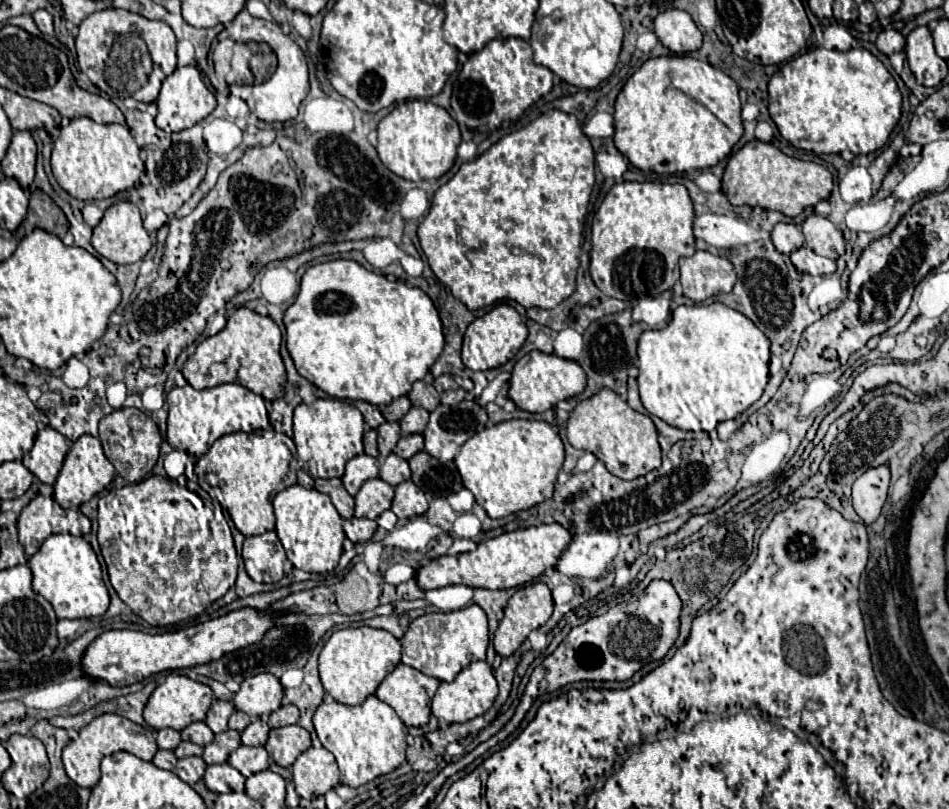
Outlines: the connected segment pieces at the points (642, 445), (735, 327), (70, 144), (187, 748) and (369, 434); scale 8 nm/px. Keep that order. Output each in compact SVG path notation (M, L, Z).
M603 388L593 398L575 406L567 422L567 440L573 448L593 452L607 466L607 470L621 480L635 480L661 466L661 448L653 420L635 412L609 388Z
M725 304L679 306L667 328L643 332L639 338L637 382L641 402L647 412L675 428L711 434L719 422L735 418L761 398L769 378L769 346L767 336L747 316Z
M75 118L69 120L65 126L61 126L61 134L53 144L53 154L51 154L51 166L53 166L53 176L59 182L59 186L69 192L73 198L79 200L91 200L91 198L111 198L117 192L123 192L127 188L133 188L139 180L139 176L145 170L145 164L139 156L139 146L135 138L131 136L129 128L123 124L97 124L91 118Z
M181 742L177 748L175 748L175 756L177 758L185 758L185 756L201 756L203 754L203 748L193 744L193 742Z
M367 430L363 436L363 446L365 446L365 454L377 458L379 450L377 450L377 432L375 430Z

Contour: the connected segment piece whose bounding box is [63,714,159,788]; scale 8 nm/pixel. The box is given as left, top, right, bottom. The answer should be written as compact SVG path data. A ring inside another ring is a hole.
M103 714L97 716L95 720L91 720L83 730L79 730L79 738L71 740L65 746L65 770L67 776L81 788L93 788L99 780L99 762L103 756L109 756L113 752L131 752L135 756L139 756L141 760L151 760L155 756L157 742L155 742L155 734L149 728L143 728L139 724L133 724L131 720L117 716L117 714Z

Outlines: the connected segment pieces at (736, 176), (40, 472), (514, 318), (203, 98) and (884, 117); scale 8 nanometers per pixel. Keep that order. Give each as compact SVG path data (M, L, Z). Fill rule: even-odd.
M759 140L747 142L741 150L737 150L729 158L723 174L723 192L733 206L761 206L765 210L777 210L789 218L795 218L805 208L829 198L831 190L833 174L825 166L785 156L773 144Z
M45 426L35 438L35 446L29 452L29 458L23 458L23 464L31 470L35 478L43 484L53 484L63 466L69 442L57 430Z
M499 304L485 316L473 320L463 338L463 364L469 370L491 370L511 360L527 340L527 326L519 312L509 304Z
M183 66L165 78L163 88L159 92L159 98L157 98L157 106L159 106L159 114L155 116L155 124L161 130L181 132L181 130L195 126L197 122L205 120L215 110L217 102L215 102L215 96L203 84L201 72L195 66Z
M815 48L815 50L809 50L801 56L795 56L793 60L789 60L787 64L783 64L783 68L773 74L773 78L769 80L769 114L773 118L773 122L777 124L781 136L791 142L795 148L799 150L807 150L807 152L815 152L815 154L841 154L843 150L851 150L855 154L871 154L879 148L883 148L895 128L895 124L899 122L901 118L901 92L897 88L897 82L895 78L889 74L889 70L871 54L867 52L865 48L857 48L857 50L847 50L847 52L839 52L839 50L827 50L827 48Z

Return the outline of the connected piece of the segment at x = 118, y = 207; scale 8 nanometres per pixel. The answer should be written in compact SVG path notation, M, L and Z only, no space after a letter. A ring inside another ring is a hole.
M117 202L113 206L109 206L101 218L101 222L93 228L93 236L91 236L91 246L105 256L107 260L115 262L115 264L133 264L139 262L151 248L151 238L147 234L147 230L141 224L141 214L139 208L131 202Z

